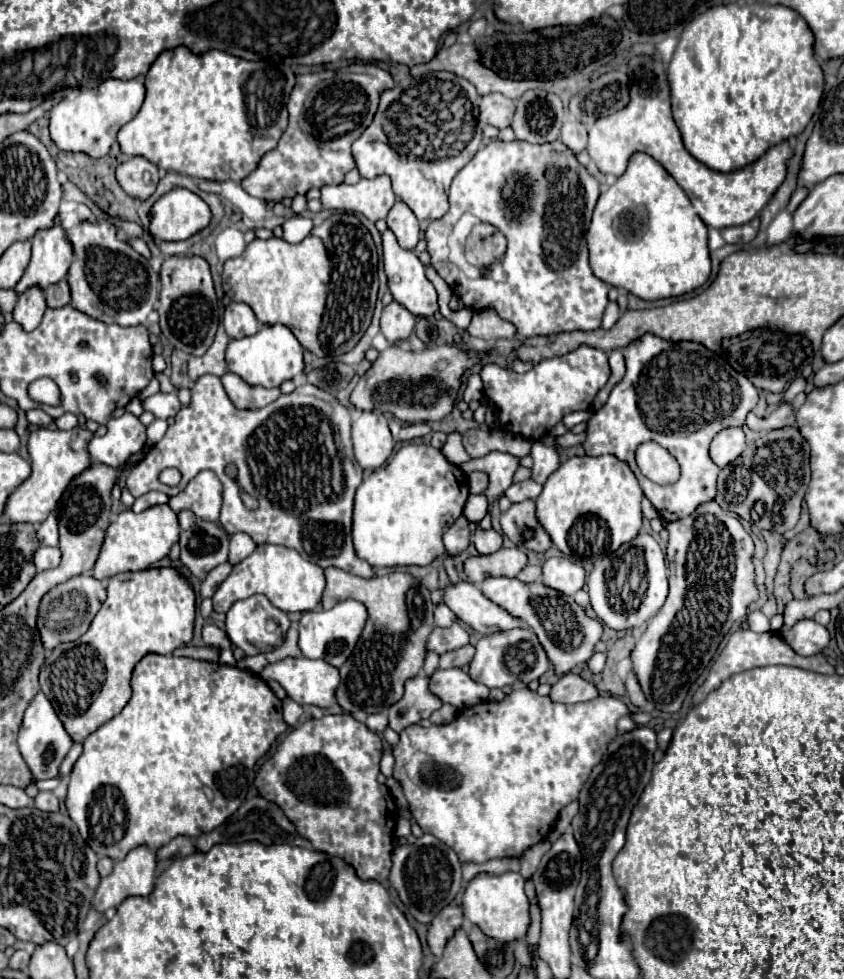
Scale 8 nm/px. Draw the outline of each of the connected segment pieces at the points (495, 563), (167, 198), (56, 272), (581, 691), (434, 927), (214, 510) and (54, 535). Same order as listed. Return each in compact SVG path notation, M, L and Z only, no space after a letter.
M512 547L512 549L498 549L490 555L474 555L464 561L464 573L468 581L480 585L486 577L516 577L520 569L526 567L526 553Z
M188 189L162 195L150 211L146 235L152 241L184 241L210 223L210 207Z
M60 217L50 229L42 229L32 237L32 259L26 273L16 285L16 293L38 285L42 291L66 277L72 263L72 245L68 245L66 231L60 225Z
M574 673L562 675L562 679L556 685L552 685L552 691L550 691L550 697L556 703L580 703L580 701L596 699L598 695L600 693L594 683Z
M444 907L430 923L428 923L428 947L434 957L440 957L446 941L454 935L454 931L462 925L462 909L460 907Z
M200 471L184 491L180 491L176 497L170 497L168 505L176 513L180 513L182 509L190 509L200 519L216 523L222 507L220 479L212 471Z
M54 513L38 527L38 539L42 545L50 545L50 547L58 545L58 523Z

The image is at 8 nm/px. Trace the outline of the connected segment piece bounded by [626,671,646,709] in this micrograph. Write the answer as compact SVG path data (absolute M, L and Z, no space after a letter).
M630 671L628 677L626 677L626 691L628 691L630 701L632 701L636 707L642 709L642 707L646 705L646 697L644 697L644 693L642 693L642 689L640 689L640 683L636 681L634 671Z

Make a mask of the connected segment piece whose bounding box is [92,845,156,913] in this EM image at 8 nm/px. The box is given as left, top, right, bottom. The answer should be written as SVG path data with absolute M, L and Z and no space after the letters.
M146 845L132 849L122 861L116 861L114 871L100 881L92 907L96 913L104 913L110 907L118 907L126 897L150 895L154 889L154 871L156 853Z

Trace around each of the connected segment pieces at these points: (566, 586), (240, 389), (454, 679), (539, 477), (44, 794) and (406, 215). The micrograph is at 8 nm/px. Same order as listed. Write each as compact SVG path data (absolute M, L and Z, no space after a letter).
M550 557L544 563L542 583L564 595L574 595L584 587L586 571L580 563L574 563L566 557Z
M224 373L222 377L222 385L230 397L230 401L238 407L238 409L260 409L266 407L268 403L276 401L280 397L280 389L272 387L254 387L248 385L242 377L238 377L236 373Z
M438 669L430 679L430 691L456 709L472 707L488 699L488 687L472 681L464 669Z
M536 441L532 445L530 455L534 459L532 479L538 481L538 483L544 483L550 477L550 473L554 473L560 467L560 453L558 453L556 447L546 447L540 441Z
M40 791L36 795L36 807L42 811L58 811L58 799L52 791Z
M398 199L394 203L394 207L390 209L386 221L388 221L388 227L394 231L400 247L404 247L404 249L414 249L416 247L418 235L420 235L418 219L404 201Z

